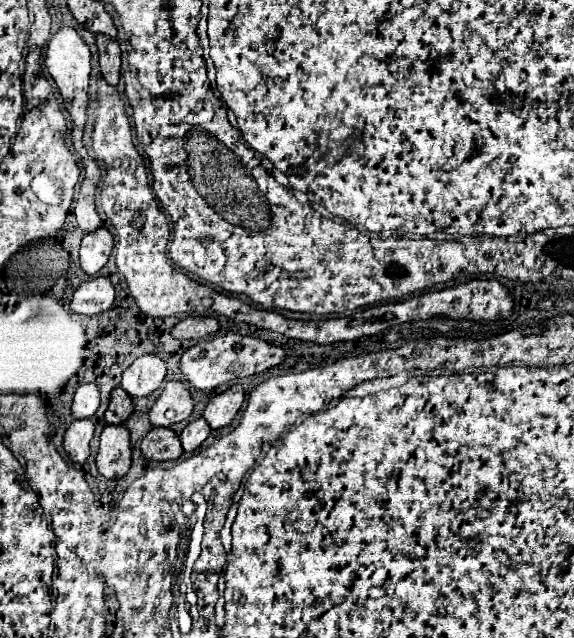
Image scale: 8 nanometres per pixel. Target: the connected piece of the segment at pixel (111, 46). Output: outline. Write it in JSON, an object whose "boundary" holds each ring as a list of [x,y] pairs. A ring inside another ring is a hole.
{"boundary":[[[96,36],[96,46],[100,54],[100,72],[102,78],[110,84],[116,86],[120,78],[120,46],[116,40],[108,36]]]}

